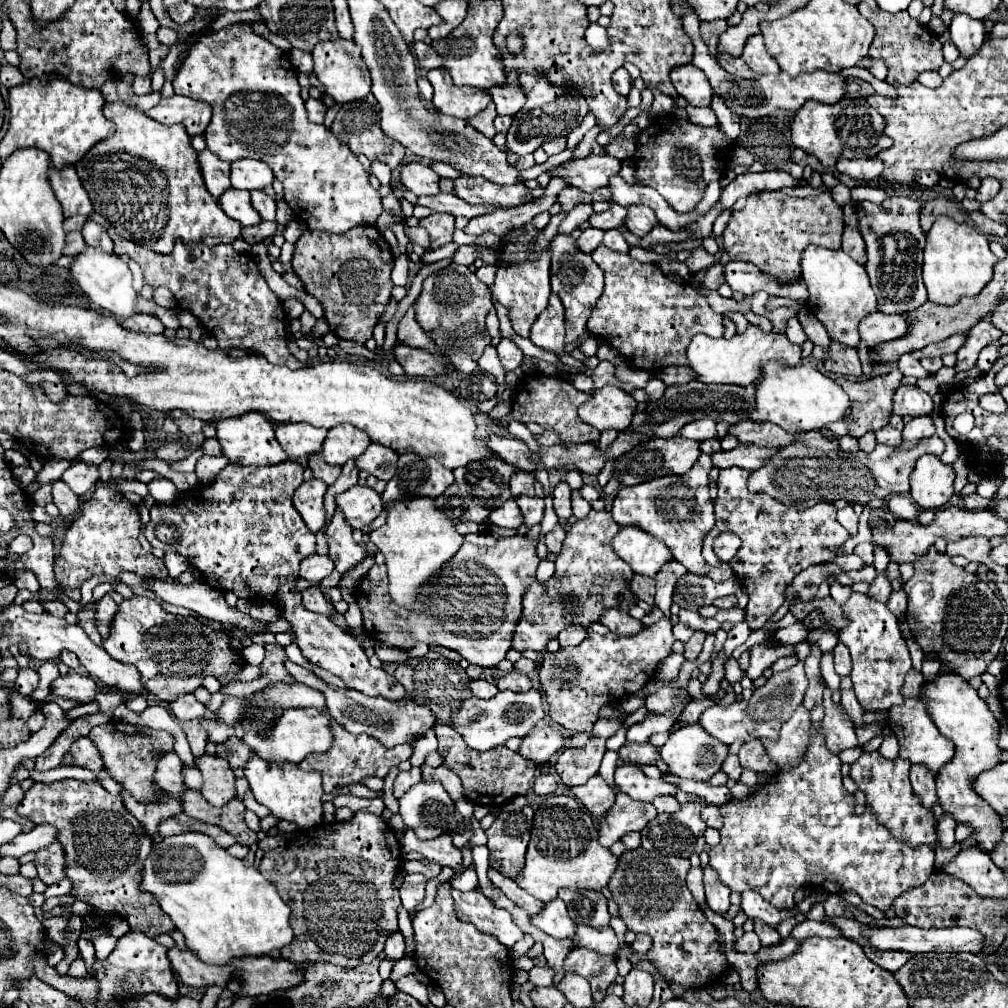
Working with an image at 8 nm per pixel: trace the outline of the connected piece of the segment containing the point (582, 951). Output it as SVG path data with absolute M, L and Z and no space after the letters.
M573 948L565 958L565 972L575 972L589 980L593 988L593 1000L601 1002L607 994L607 988L617 978L617 966L613 956L599 956L587 948Z

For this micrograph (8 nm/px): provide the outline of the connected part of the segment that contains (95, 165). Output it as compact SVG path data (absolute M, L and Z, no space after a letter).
M109 102L105 104L105 118L109 118L111 122L115 122L115 134L105 138L103 142L95 144L77 164L77 174L83 182L83 188L87 190L91 204L95 208L97 214L105 216L113 228L117 230L117 234L121 238L133 240L139 246L145 246L153 252L159 254L169 254L173 250L175 240L183 240L185 244L189 242L205 242L207 246L215 246L215 244L231 244L235 238L239 238L241 234L241 224L231 220L213 200L213 196L207 192L203 178L199 174L199 168L193 166L193 170L189 170L185 164L181 164L181 168L159 168L161 162L165 162L165 156L169 154L191 154L193 146L191 146L191 138L187 136L187 132L183 130L181 124L173 124L173 126L165 126L153 118L149 118L145 112L141 112L139 108L127 106L123 102Z

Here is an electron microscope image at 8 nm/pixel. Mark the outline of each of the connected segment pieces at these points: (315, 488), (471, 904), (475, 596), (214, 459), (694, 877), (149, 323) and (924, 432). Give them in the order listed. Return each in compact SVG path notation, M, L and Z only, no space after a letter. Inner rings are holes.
M309 480L303 482L295 494L293 494L293 506L305 520L307 528L315 534L323 528L325 524L325 510L323 510L323 496L327 492L327 484L319 480Z
M451 890L451 896L455 900L459 920L473 922L479 930L493 934L503 946L513 948L515 942L525 938L525 932L513 922L511 912L505 908L497 908L481 890Z
M525 536L499 538L493 548L463 542L459 552L439 570L439 574L435 574L435 578L431 578L431 582L427 582L427 586L423 586L411 610L403 610L401 606L395 606L395 602L387 594L387 568L373 566L355 590L357 604L363 612L365 634L375 642L403 648L403 650L411 650L417 642L439 644L459 652L469 664L477 664L481 668L497 666L505 658L505 654L511 650L515 624L519 622L519 616L521 616L521 596L525 588L535 580L535 570L539 564L535 546L537 546L537 540L527 540Z
M201 456L197 460L197 480L201 486L209 486L215 480L215 474L219 474L225 466L229 464L229 460L225 456Z
M691 868L687 874L687 888L691 890L695 902L703 908L705 906L705 894L703 894L703 870Z
M137 314L137 318L127 318L121 326L125 330L143 332L143 334L163 334L165 330L163 324L155 316L149 316L149 314Z
M931 416L913 418L903 428L903 440L909 444L917 444L917 442L921 442L923 436L933 436L933 434L935 434L935 426L933 426Z

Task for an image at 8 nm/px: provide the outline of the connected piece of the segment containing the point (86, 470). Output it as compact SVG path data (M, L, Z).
M79 462L79 464L69 466L69 468L63 472L61 480L63 480L77 496L83 496L83 494L89 492L89 490L93 488L93 484L99 480L99 470L97 470L97 466Z

